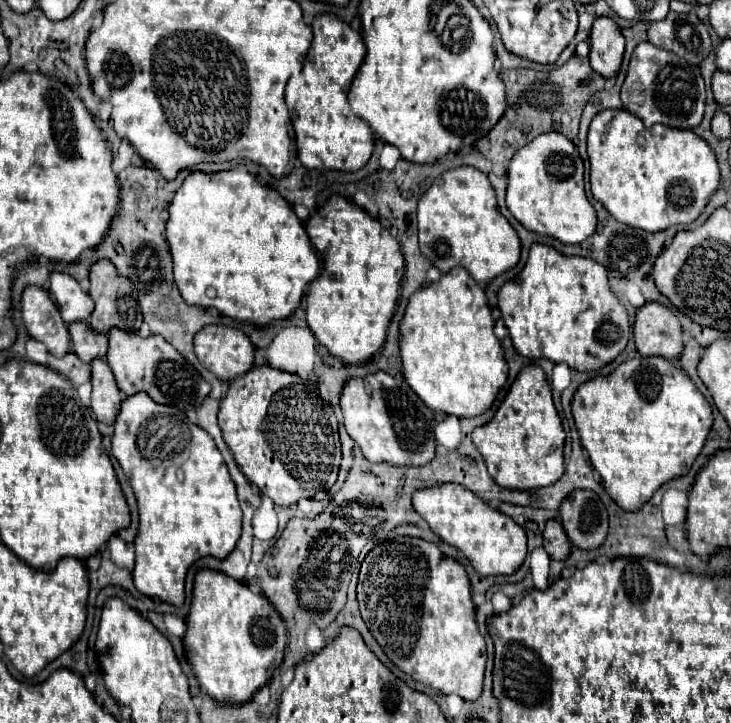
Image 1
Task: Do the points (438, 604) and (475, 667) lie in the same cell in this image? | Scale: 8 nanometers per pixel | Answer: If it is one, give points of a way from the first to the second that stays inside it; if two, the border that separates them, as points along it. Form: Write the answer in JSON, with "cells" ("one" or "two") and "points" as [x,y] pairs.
{"cells":"one","points":[[448,630],[468,672]]}

